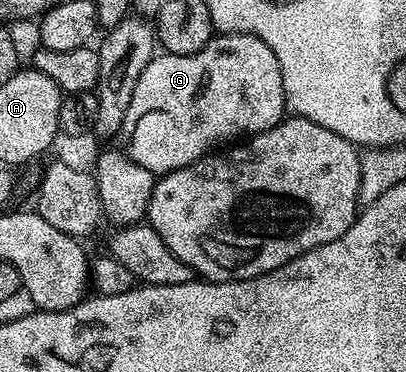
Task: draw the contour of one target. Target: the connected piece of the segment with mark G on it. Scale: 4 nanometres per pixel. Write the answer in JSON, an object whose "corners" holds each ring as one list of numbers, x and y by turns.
{"corners":[[218,34,200,52,188,56,159,53,140,72,128,116,124,116,120,138,126,141,124,152,140,168,161,176,184,168,206,157,215,148,237,143,272,128,283,121,286,109,286,85,280,76,276,52,254,34]]}

